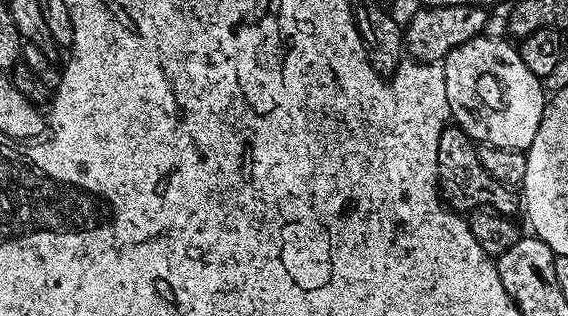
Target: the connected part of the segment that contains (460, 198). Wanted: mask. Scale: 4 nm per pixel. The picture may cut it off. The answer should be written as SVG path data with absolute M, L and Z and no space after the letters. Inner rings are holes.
M448 124L441 131L441 139L437 139L437 175L441 200L448 209L467 215L476 209L489 209L492 213L500 213L502 217L514 218L521 209L521 201L516 190L507 189L485 167L481 167L481 159L476 142L458 125Z

